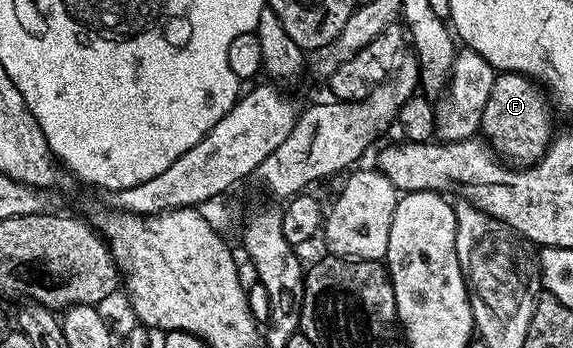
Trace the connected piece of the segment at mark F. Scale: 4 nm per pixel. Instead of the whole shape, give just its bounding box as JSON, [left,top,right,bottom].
[479,73,553,168]

